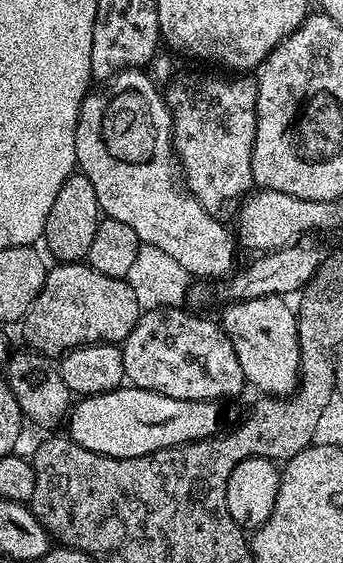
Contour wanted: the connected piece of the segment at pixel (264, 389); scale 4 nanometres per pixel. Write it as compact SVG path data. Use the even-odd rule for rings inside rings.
M285 296L235 300L220 316L222 330L232 343L232 351L236 351L236 359L240 359L246 385L255 385L257 392L267 397L289 397L298 386L298 319L288 301Z

